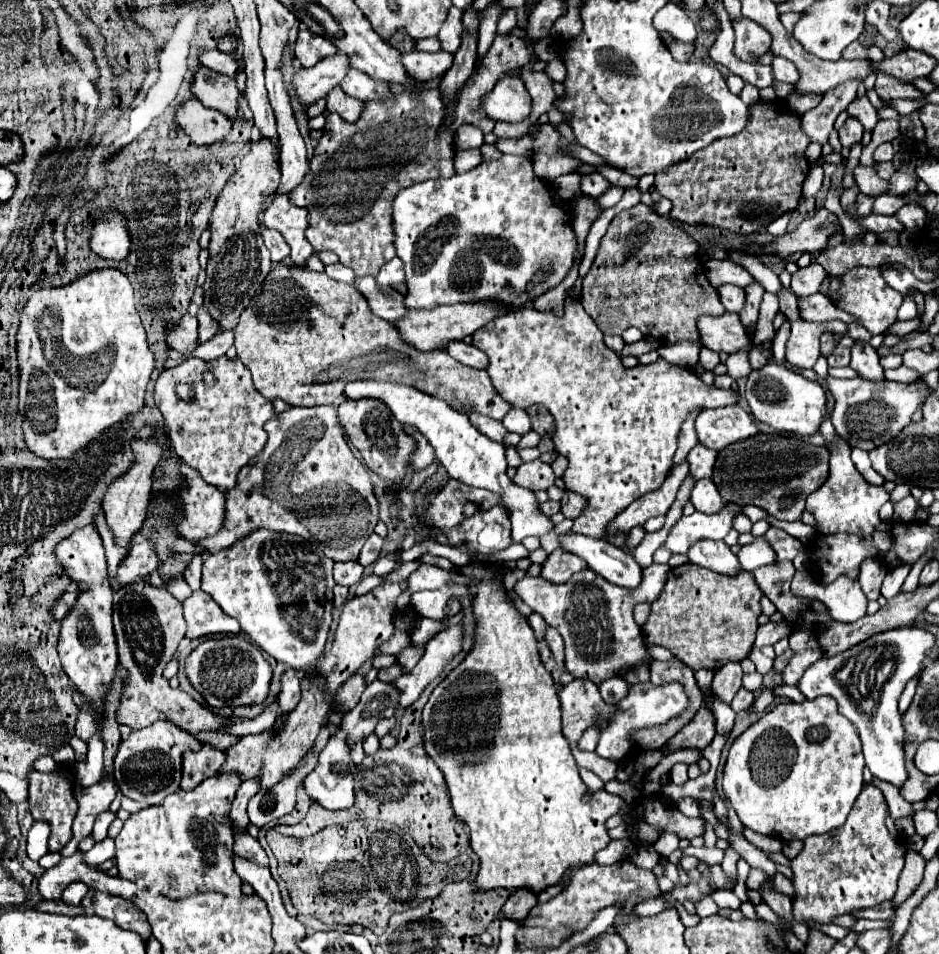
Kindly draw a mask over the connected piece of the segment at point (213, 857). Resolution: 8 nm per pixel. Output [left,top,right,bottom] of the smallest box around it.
[115,773,243,899]

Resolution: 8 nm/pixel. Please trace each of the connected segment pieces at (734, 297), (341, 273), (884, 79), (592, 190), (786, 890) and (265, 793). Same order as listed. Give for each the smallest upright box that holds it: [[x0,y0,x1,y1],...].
[[717,285,745,313],[325,263,355,283],[875,73,923,99],[581,173,607,197],[774,872,795,898],[249,755,317,827]]

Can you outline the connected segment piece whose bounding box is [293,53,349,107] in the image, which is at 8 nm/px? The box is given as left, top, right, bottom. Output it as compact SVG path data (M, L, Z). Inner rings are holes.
M341 53L325 57L315 67L309 67L309 69L301 67L293 75L293 87L295 87L297 99L307 107L307 105L327 97L327 93L339 85L339 81L343 79L343 73L347 73L347 69L349 69L349 61Z

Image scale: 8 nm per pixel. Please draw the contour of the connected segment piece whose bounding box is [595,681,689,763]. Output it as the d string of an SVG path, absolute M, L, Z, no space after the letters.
M645 681L639 685L631 685L627 695L615 707L617 707L617 711L609 717L607 727L599 735L599 743L595 747L595 753L603 759L611 759L615 763L621 763L623 759L629 757L629 753L635 747L635 743L631 743L631 739L629 739L631 731L665 725L669 719L681 715L689 707L689 697L679 681L671 681L671 685L669 683L653 685L651 681Z

